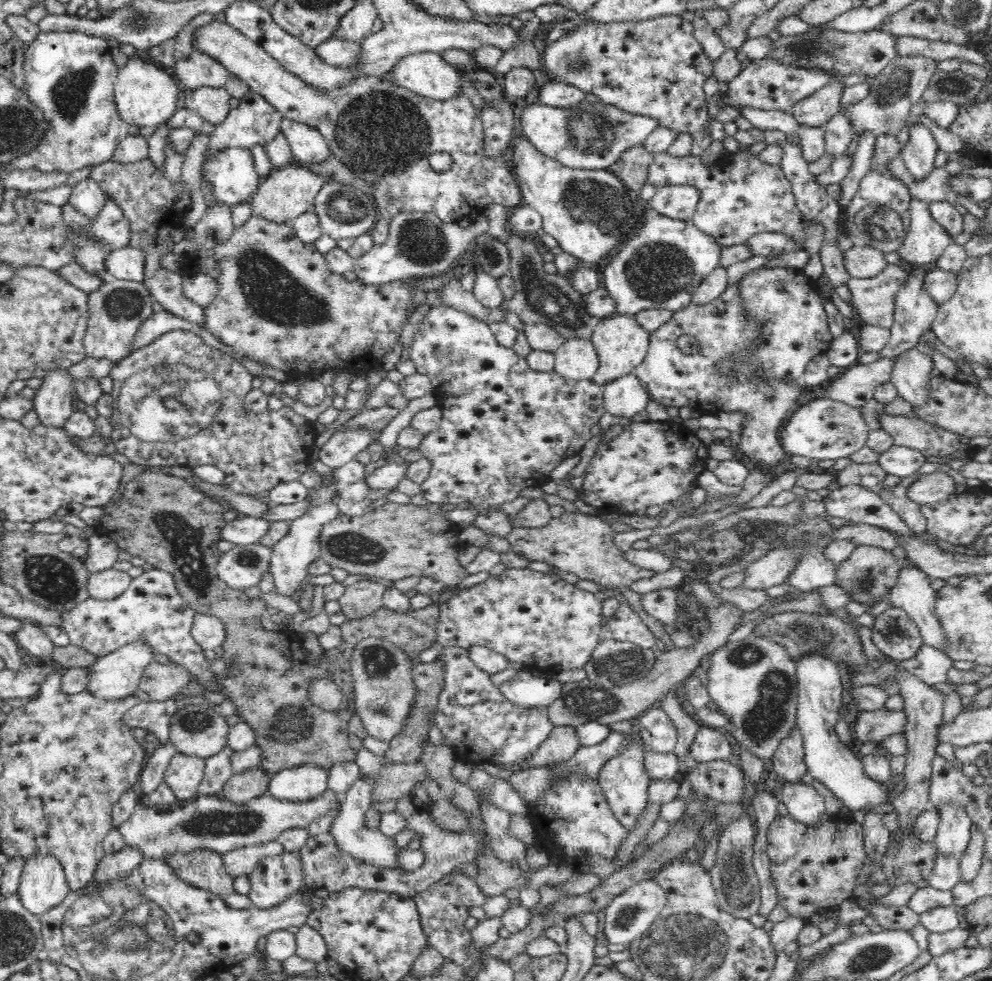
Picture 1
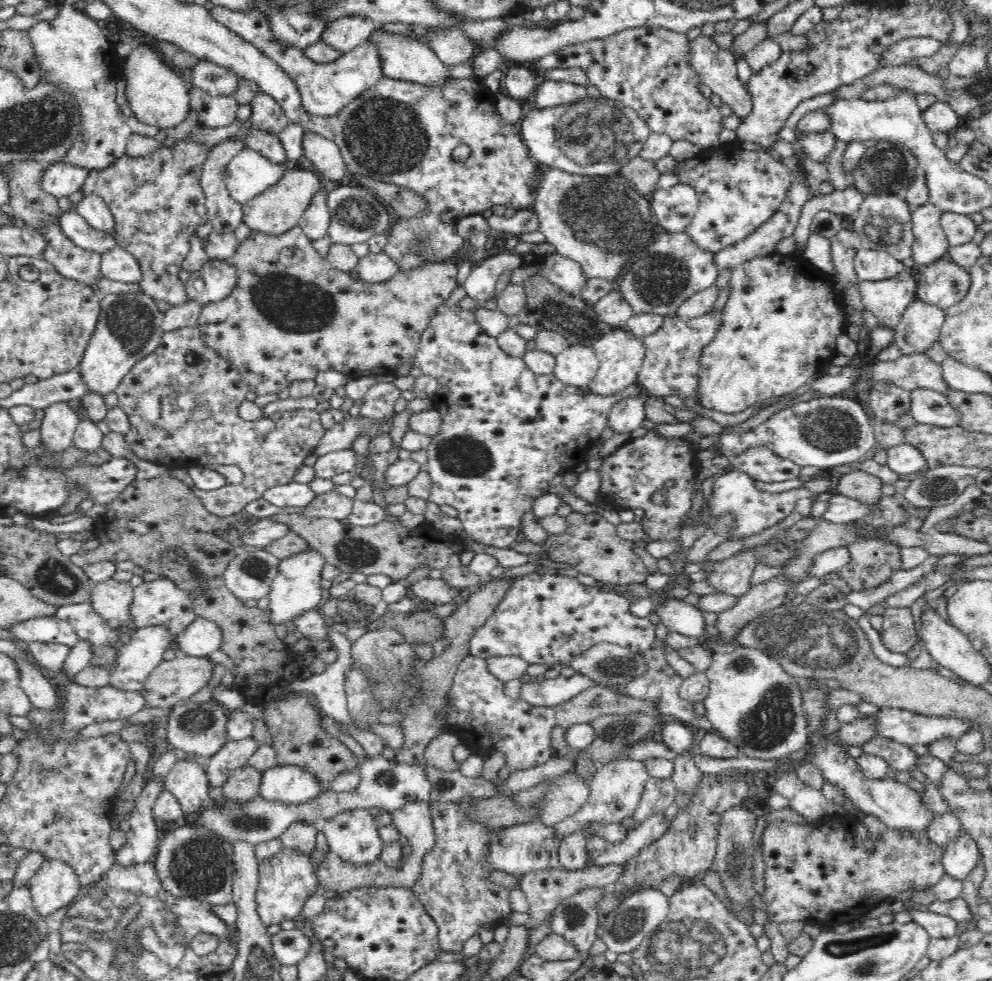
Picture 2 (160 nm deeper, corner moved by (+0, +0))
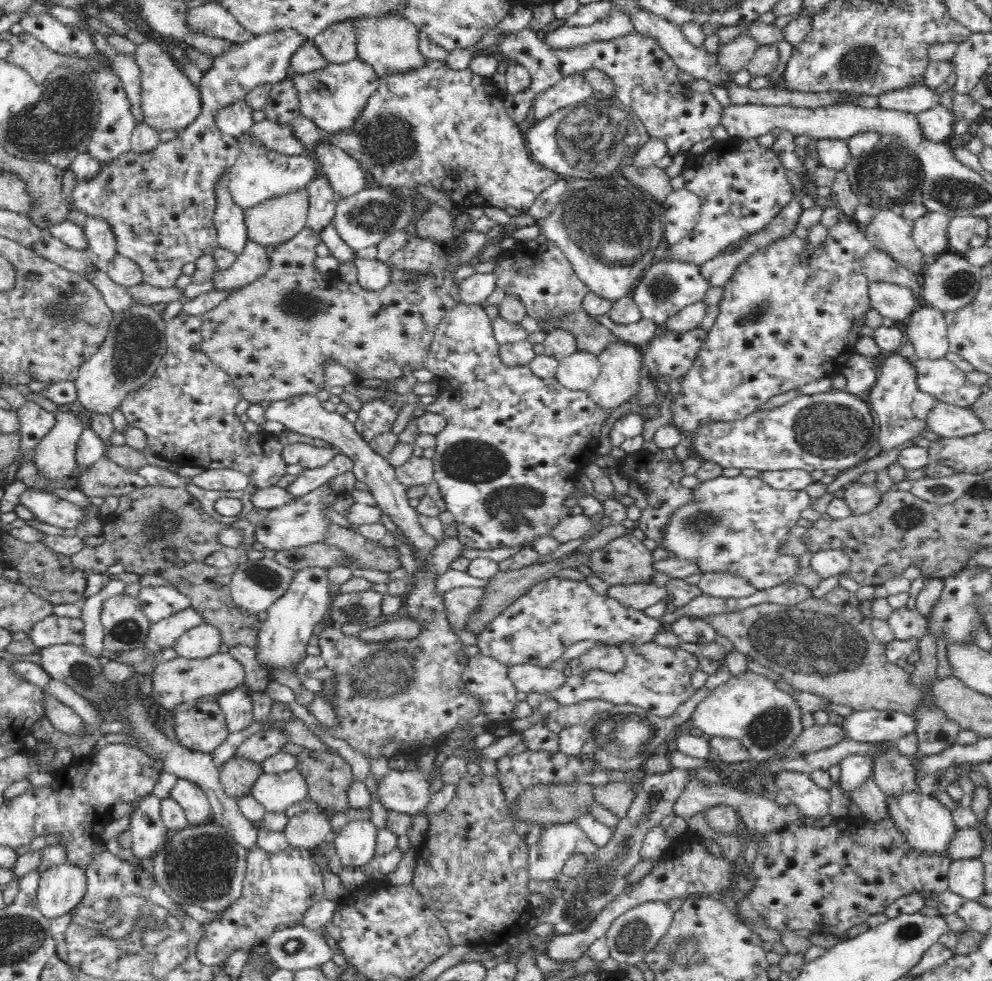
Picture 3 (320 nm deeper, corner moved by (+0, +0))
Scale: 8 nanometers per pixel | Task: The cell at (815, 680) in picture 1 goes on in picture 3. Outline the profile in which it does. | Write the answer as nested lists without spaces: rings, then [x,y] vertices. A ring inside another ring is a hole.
[[[919,791],[906,792],[898,798],[886,796],[886,808],[889,817],[894,821],[896,828],[905,837],[905,842],[912,848],[917,848],[926,854],[949,856],[948,846],[954,838],[956,823],[952,811],[944,807],[933,795],[923,795]]]

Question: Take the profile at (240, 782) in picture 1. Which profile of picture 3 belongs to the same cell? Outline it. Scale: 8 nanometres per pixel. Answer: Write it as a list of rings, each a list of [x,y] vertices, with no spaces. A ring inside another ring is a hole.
[[[233,756],[220,767],[220,782],[229,797],[239,799],[250,794],[253,784],[262,773],[261,764]]]

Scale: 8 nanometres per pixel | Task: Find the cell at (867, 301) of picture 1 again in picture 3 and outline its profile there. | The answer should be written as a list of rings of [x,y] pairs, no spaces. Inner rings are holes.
[[[886,281],[869,282],[871,308],[884,318],[906,320],[919,306],[909,287]]]

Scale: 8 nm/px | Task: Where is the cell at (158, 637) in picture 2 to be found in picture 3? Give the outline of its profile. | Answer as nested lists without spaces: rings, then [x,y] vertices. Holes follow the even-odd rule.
[[[186,608],[169,618],[152,623],[146,642],[142,644],[144,649],[154,652],[156,655],[162,654],[163,648],[173,646],[175,640],[188,632],[192,627],[204,622],[200,612],[194,608]]]

